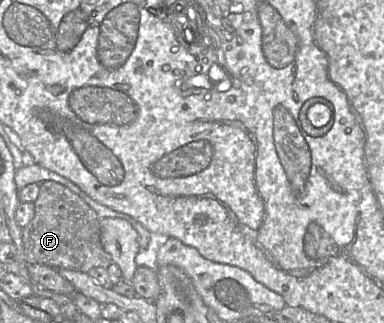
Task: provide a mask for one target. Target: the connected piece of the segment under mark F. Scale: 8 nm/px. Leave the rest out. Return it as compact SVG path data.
M49 180L39 185L39 196L34 202L34 217L22 228L26 262L84 273L94 267L107 269L113 262L101 242L97 213L80 196L60 183Z

